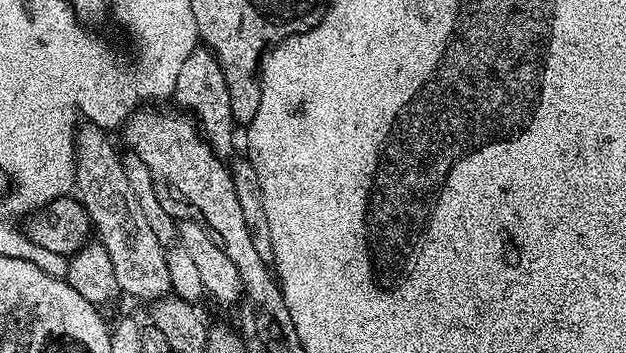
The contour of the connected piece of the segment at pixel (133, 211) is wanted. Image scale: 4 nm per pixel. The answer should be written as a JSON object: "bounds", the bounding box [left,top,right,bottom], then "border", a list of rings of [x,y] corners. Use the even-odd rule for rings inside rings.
{"bounds":[74,124,172,298],"border":[[[92,124],[82,125],[76,131],[74,193],[91,217],[98,242],[105,252],[109,252],[109,260],[113,260],[113,276],[117,276],[120,291],[131,298],[166,298],[172,293],[172,288],[166,268],[166,249],[164,244],[159,243],[160,231],[141,212],[125,176],[120,153],[116,152],[108,138],[103,130]]]}

